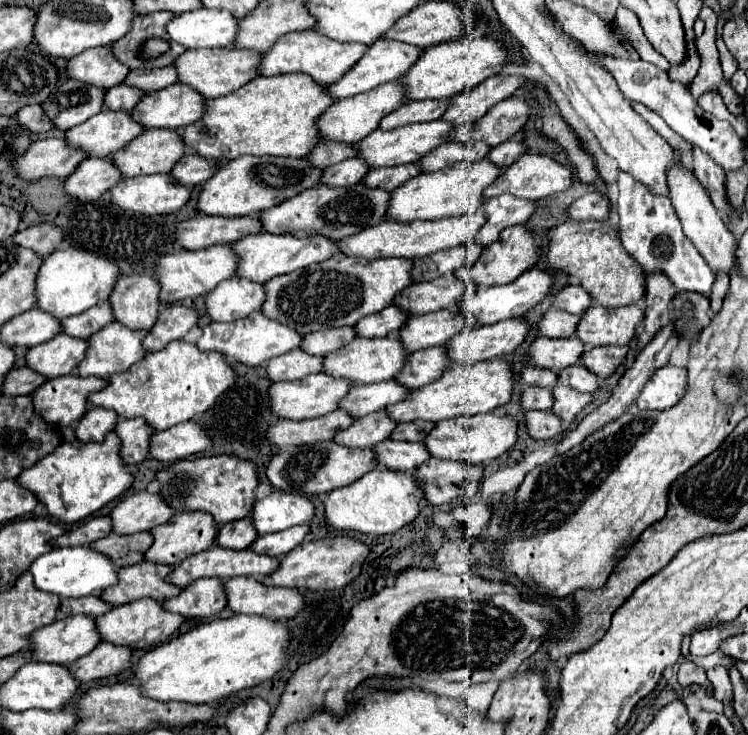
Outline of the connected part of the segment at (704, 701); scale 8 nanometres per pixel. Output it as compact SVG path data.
M694 684L693 687L703 709L708 709L720 715L723 714L723 705L720 701L714 696L710 696L711 694L703 686Z

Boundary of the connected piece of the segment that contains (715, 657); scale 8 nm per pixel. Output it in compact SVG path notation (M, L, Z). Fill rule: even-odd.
M720 649L707 656L695 656L689 654L687 657L683 657L680 655L680 661L694 663L706 671L714 668L715 666L723 666L726 667L726 669L730 669L730 667L732 667L730 659L728 659L728 657L726 657L726 655L724 655Z

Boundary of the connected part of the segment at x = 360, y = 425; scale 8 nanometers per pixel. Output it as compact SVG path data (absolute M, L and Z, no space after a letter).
M376 411L362 419L356 419L350 427L338 431L334 435L334 441L338 445L346 445L346 447L360 447L360 449L372 447L372 445L388 439L394 427L396 427L396 423L392 419L388 419L386 411Z

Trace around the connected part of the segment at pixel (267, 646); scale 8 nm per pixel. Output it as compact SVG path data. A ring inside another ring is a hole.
M232 615L228 619L214 619L210 623L202 623L194 627L192 631L184 635L178 635L176 639L170 639L168 643L152 647L132 667L132 683L138 685L144 697L150 697L162 703L166 701L182 701L192 705L214 703L240 689L254 687L270 679L274 673L278 673L288 661L286 657L288 639L290 635L282 621L270 621L266 617L250 617L250 615Z

